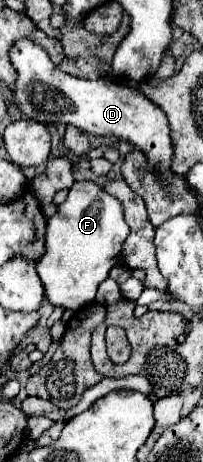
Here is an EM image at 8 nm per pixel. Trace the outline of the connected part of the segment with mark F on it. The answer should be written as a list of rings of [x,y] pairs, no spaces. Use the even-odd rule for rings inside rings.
[[[90,181],[74,183],[66,201],[58,205],[56,213],[46,223],[46,251],[36,261],[36,271],[44,285],[46,299],[54,307],[68,311],[78,311],[94,303],[98,285],[116,265],[129,234],[122,203],[116,197],[104,193],[100,185]]]

